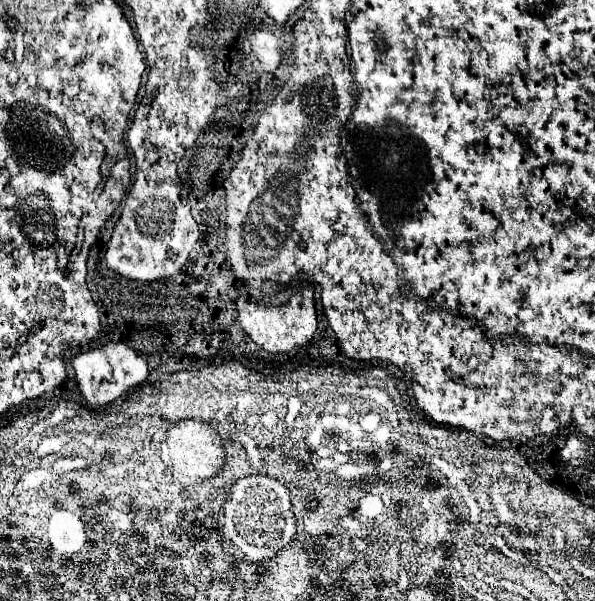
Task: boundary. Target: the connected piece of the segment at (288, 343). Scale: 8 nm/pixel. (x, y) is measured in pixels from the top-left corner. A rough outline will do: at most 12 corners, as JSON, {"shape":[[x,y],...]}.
{"shape":[[314,288],[284,306],[236,300],[242,330],[270,353],[318,330]]}

